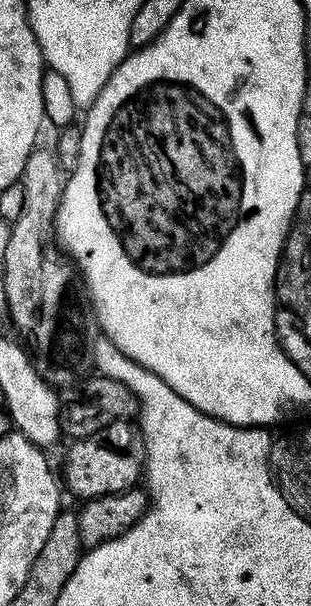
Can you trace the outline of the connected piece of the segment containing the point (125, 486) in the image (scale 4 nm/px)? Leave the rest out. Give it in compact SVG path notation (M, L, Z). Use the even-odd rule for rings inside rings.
M136 420L116 422L95 436L79 438L68 445L65 455L59 458L59 481L64 493L74 494L78 503L128 494L142 485L149 463L149 442Z

